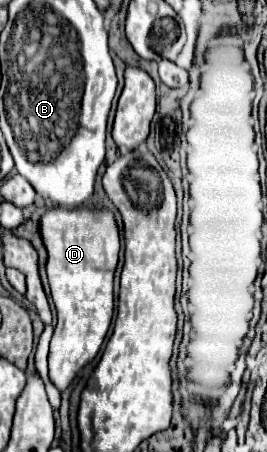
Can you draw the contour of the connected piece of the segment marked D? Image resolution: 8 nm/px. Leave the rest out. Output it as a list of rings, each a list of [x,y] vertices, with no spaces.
[[[52,206],[52,210],[48,210],[42,216],[40,232],[48,250],[46,272],[48,272],[50,292],[56,304],[56,312],[58,312],[58,324],[56,324],[56,330],[50,342],[50,354],[48,354],[48,376],[50,376],[50,382],[56,386],[56,390],[64,392],[74,382],[78,372],[96,358],[104,342],[104,336],[108,332],[108,326],[114,314],[112,280],[114,280],[116,264],[118,264],[120,238],[118,238],[118,230],[116,230],[116,222],[112,214],[108,212],[96,214],[96,212],[88,212],[86,208],[70,210],[70,208],[60,208],[60,206]]]

